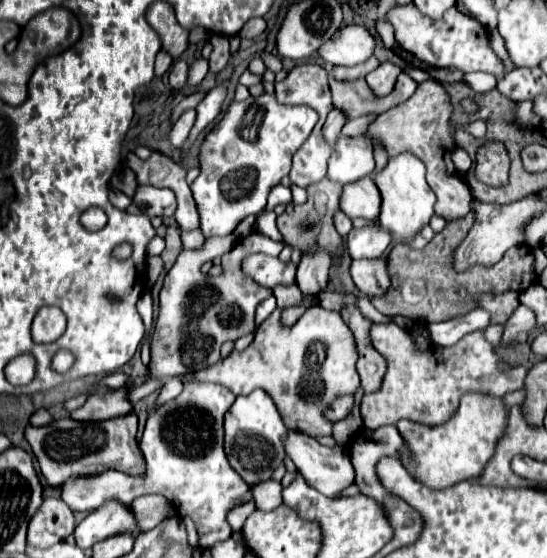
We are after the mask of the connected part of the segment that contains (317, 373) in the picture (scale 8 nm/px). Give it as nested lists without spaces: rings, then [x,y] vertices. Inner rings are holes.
[[[315,305],[309,307],[295,325],[285,327],[281,323],[281,311],[275,309],[257,327],[255,339],[247,349],[233,349],[227,357],[221,357],[219,363],[191,375],[181,375],[179,379],[221,383],[235,395],[247,395],[261,387],[275,401],[287,427],[317,437],[331,435],[333,429],[323,417],[327,403],[347,391],[353,393],[361,383],[355,371],[355,359],[359,359],[355,339],[337,311],[327,311]]]

